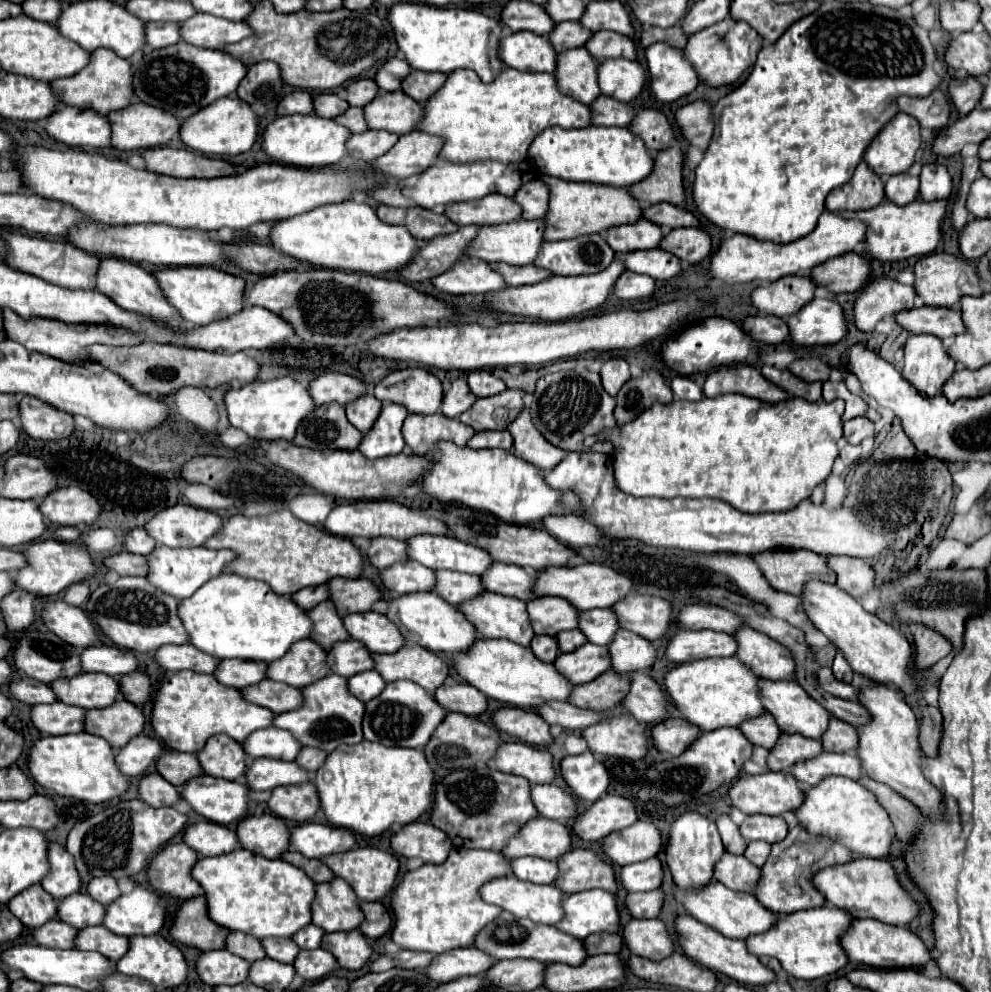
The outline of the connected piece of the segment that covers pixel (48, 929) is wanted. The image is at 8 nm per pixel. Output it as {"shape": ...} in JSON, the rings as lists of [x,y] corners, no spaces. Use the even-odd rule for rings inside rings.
{"shape":[[[52,919],[50,923],[42,925],[40,929],[32,931],[32,937],[38,945],[56,947],[56,949],[74,949],[74,941],[78,937],[78,929],[66,925],[60,919]]]}

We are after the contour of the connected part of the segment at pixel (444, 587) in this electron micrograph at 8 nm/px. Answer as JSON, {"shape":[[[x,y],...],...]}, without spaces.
{"shape":[[[436,571],[436,591],[442,599],[452,605],[462,605],[474,597],[486,593],[482,579],[468,575],[468,573],[454,573],[454,571]]]}

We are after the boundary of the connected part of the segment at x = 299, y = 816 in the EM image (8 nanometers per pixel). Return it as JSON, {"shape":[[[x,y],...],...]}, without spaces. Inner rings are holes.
{"shape":[[[308,781],[304,785],[276,787],[272,791],[268,807],[272,809],[274,815],[278,815],[282,819],[296,821],[296,823],[310,821],[320,809],[316,785],[312,781]]]}

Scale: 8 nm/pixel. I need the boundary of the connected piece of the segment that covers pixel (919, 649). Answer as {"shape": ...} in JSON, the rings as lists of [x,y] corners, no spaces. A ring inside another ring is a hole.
{"shape":[[[914,625],[912,629],[918,669],[932,667],[952,651],[950,641],[946,641],[946,637],[940,637],[940,633],[934,633],[934,629],[926,629],[926,625]]]}

